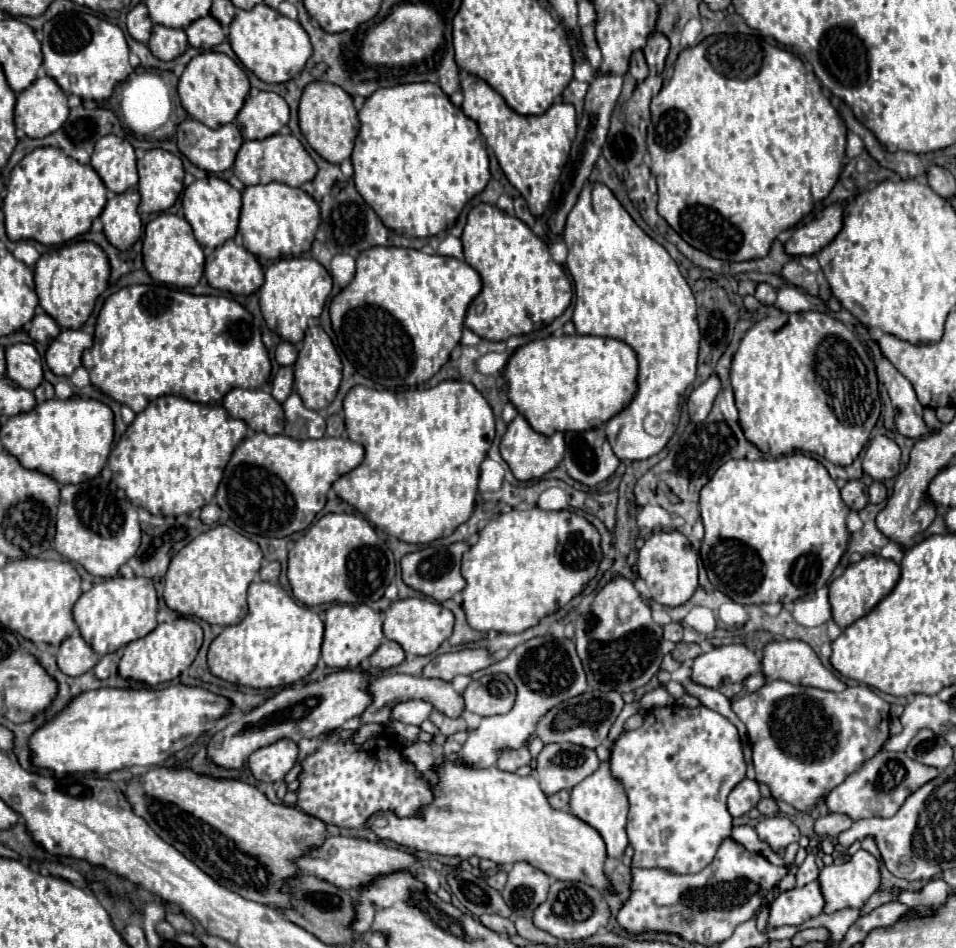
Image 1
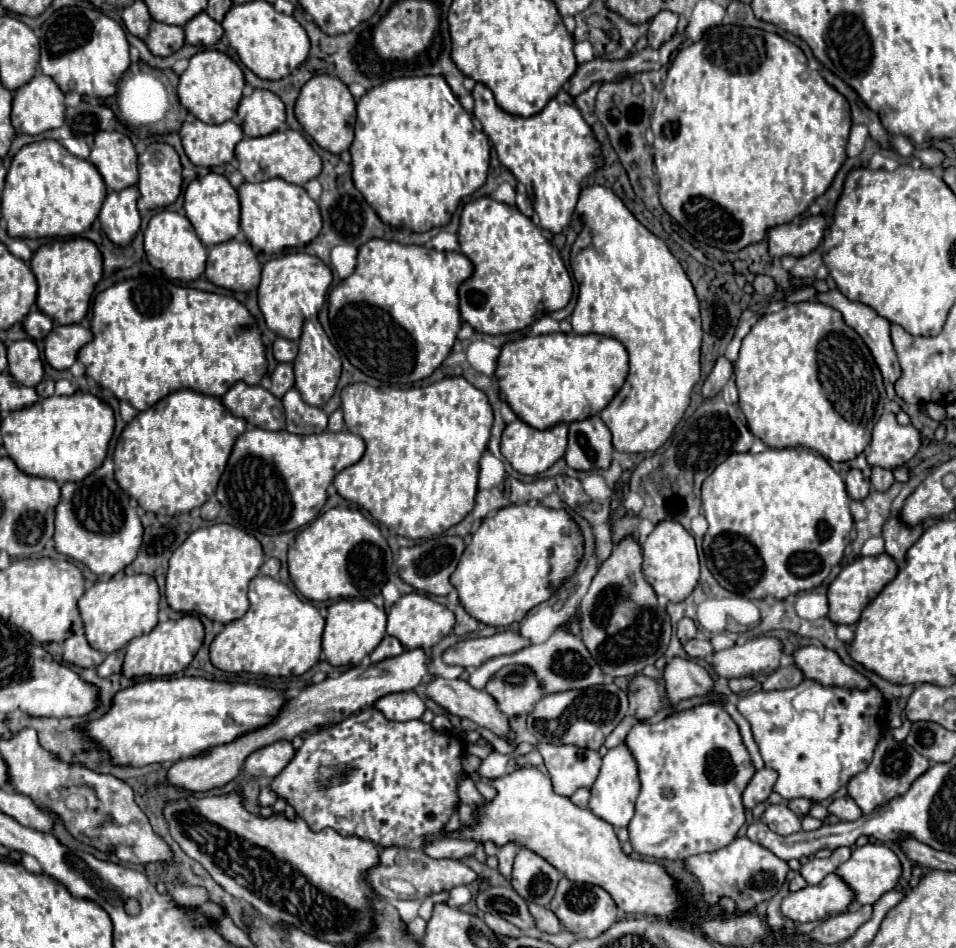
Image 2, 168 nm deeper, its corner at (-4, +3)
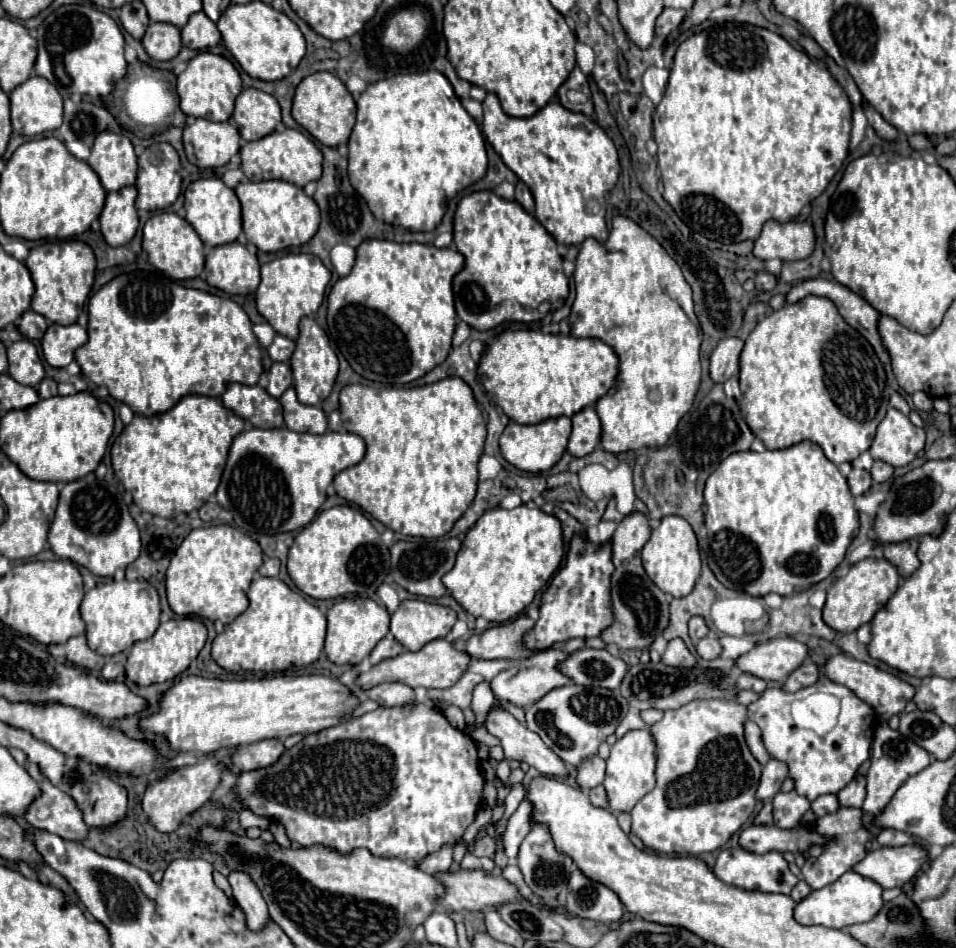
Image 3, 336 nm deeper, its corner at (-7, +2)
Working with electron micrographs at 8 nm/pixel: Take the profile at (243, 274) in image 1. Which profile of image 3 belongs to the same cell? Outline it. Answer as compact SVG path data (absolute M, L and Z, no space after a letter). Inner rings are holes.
M233 241L213 247L205 261L207 283L229 295L255 293L259 287L259 261L245 245Z

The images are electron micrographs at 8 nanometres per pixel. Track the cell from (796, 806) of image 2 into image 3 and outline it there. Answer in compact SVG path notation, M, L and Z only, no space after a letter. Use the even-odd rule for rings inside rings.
M821 795L817 799L811 801L811 811L817 815L817 817L823 817L827 813L833 813L839 809L839 803L837 803L837 795Z

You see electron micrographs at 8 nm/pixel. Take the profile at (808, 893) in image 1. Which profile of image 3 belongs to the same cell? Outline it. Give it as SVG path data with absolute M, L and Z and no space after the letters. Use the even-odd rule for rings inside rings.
M847 871L835 883L831 883L823 889L811 891L803 901L799 901L795 907L795 919L801 925L823 925L823 927L831 927L831 929L845 929L853 923L863 923L863 921L873 919L883 905L881 893L883 893L883 889L875 881L863 877L855 871Z

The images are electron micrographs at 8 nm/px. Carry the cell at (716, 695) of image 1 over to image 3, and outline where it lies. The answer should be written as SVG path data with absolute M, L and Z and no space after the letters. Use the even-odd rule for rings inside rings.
M673 639L667 643L667 651L663 653L661 663L677 669L693 669L697 665L697 659L689 653L681 639Z

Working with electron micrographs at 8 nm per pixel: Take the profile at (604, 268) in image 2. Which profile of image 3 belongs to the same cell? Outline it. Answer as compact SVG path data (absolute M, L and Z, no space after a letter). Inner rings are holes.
M613 217L609 237L605 243L585 239L575 261L575 303L569 315L573 337L595 337L605 341L619 355L619 381L611 393L601 397L595 405L601 419L601 445L609 453L625 453L637 449L663 447L677 429L681 417L691 409L695 393L701 383L699 347L701 325L693 311L693 295L677 261L635 221L629 217Z

